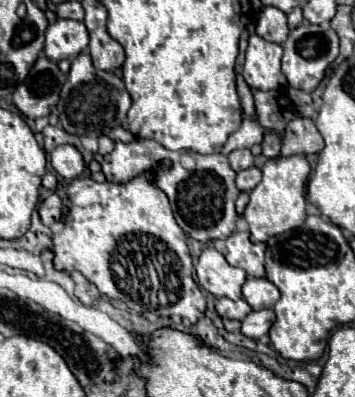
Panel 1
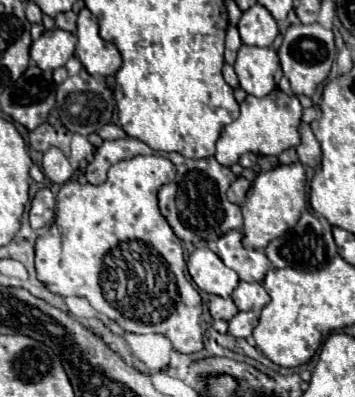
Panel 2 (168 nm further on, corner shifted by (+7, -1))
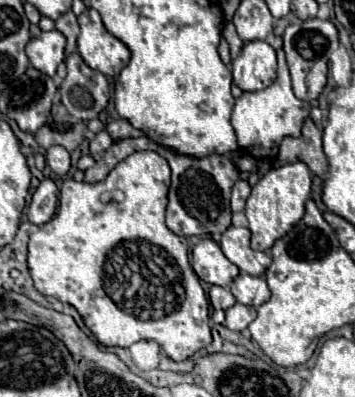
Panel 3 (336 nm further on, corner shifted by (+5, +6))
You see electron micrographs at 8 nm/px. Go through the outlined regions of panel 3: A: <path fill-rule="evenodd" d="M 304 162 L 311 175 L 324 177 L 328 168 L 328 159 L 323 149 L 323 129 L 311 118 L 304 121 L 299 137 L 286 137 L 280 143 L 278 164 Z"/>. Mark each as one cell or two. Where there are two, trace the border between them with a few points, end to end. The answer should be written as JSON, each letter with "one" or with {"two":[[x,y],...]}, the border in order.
{"A":"one"}

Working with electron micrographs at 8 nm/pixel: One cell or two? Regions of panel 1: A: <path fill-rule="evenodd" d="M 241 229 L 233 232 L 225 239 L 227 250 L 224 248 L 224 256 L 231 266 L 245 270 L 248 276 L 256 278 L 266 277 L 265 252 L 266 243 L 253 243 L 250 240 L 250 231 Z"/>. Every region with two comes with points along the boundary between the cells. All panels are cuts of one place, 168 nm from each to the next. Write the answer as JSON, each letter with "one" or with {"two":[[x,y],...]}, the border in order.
{"A":"one"}

